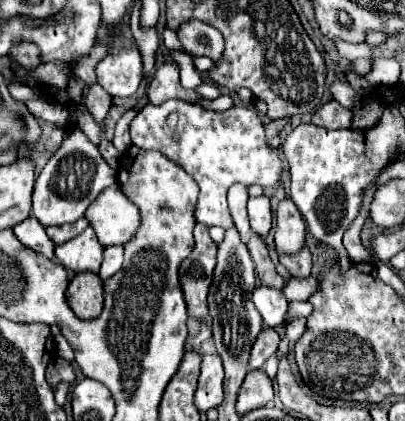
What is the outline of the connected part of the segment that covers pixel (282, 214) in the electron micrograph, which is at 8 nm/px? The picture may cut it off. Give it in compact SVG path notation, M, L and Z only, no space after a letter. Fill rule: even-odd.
M285 196L277 206L277 230L275 230L275 246L279 252L293 254L301 250L305 244L305 220L297 210L295 202Z

